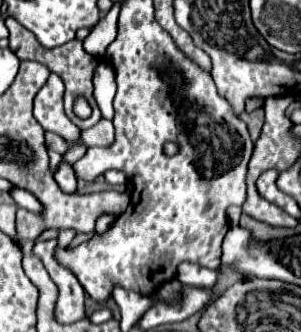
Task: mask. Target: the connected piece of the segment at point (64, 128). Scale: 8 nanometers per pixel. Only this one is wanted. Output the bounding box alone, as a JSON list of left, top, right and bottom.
[35,74,85,162]

